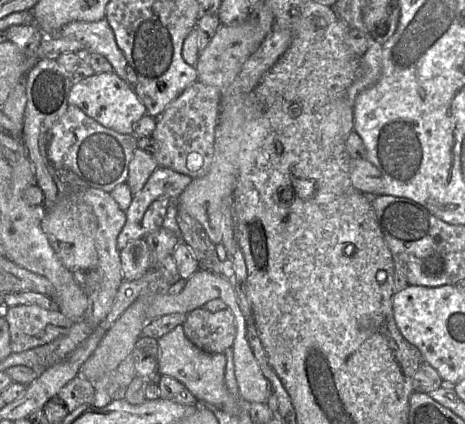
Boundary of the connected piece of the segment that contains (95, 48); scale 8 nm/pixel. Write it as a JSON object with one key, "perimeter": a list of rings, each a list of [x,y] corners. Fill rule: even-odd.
{"perimeter":[[[105,18],[97,22],[71,22],[52,36],[71,38],[81,42],[90,53],[98,53],[108,59],[113,72],[121,79],[128,81],[128,61],[118,47],[114,32]]]}

